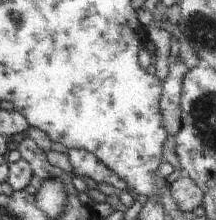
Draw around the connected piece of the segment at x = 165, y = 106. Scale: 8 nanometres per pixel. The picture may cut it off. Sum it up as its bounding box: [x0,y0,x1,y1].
[160,57,188,136]

